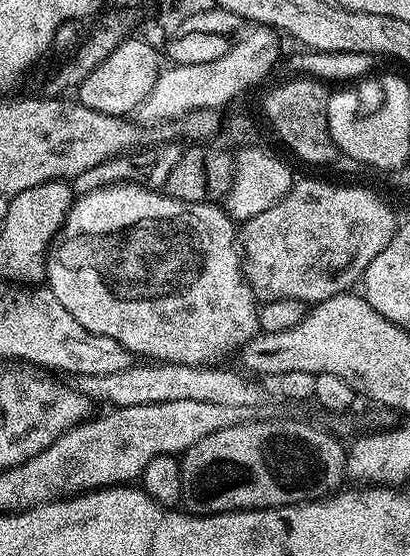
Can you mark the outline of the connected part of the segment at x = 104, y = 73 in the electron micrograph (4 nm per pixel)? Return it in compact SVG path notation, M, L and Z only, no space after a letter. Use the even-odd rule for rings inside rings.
M128 38L113 50L83 81L77 85L78 103L85 105L89 110L100 112L106 116L128 117L134 113L144 98L153 90L153 82L157 82L161 71L160 49L157 49L140 38Z

